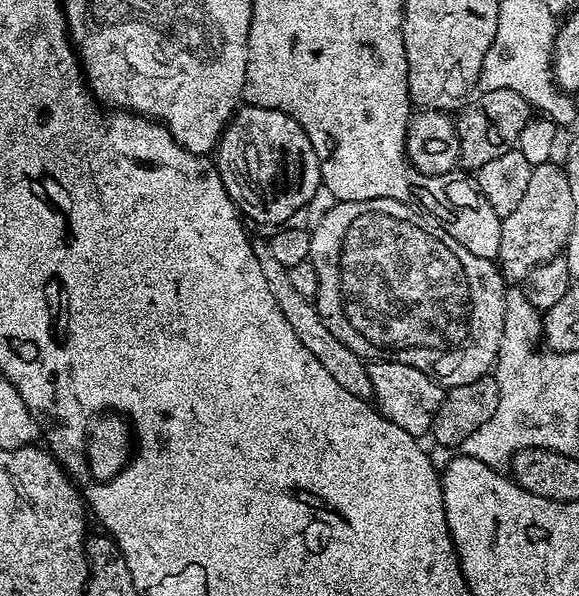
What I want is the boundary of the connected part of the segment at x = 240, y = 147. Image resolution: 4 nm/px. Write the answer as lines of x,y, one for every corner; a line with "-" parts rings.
238,107
234,117
225,125
220,141
215,149
215,163
223,178
223,186
227,194
237,204
242,217
254,220
257,224
273,224
281,226
296,214
300,208
309,204
309,199
322,187
321,164
317,160
315,150
307,138
307,134
287,114
270,108

